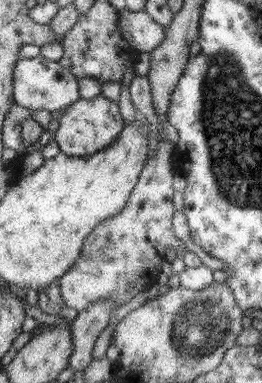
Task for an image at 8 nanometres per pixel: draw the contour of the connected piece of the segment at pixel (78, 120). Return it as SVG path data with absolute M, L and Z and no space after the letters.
M104 96L94 99L78 99L66 108L59 119L59 127L54 133L60 151L69 156L87 156L109 146L123 130L124 120L120 115L118 104Z

